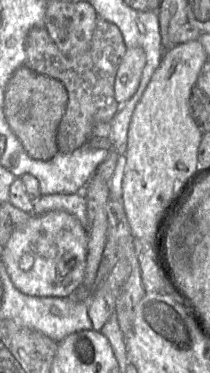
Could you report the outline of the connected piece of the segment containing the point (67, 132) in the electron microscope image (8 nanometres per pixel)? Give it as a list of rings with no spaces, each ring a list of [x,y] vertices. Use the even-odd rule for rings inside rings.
[[[97,16],[89,48],[82,54],[66,56],[50,37],[46,27],[30,30],[25,40],[25,66],[35,72],[63,83],[68,93],[65,114],[57,130],[57,146],[60,153],[70,154],[86,144],[92,137],[95,124],[110,123],[121,105],[115,99],[114,83],[117,71],[126,53],[120,29]]]

